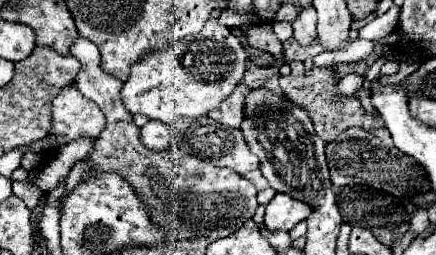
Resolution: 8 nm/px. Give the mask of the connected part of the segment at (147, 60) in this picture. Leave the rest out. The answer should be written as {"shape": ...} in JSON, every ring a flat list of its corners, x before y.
{"shape":[[213,18,205,24,205,28,199,34,189,34,165,50,153,50,149,54,145,54,141,60,137,60,131,66,131,76,127,78,127,82,121,88,121,98,123,98,125,108,131,114,145,114,145,116,149,116,153,120,161,120,165,124,173,124,173,120,179,120,185,116,197,118,197,116,207,114,209,110,219,108,219,104,229,98,233,88,243,78,245,60,247,60,247,54,241,46,239,38,231,32,231,28,219,24,217,18]]}

